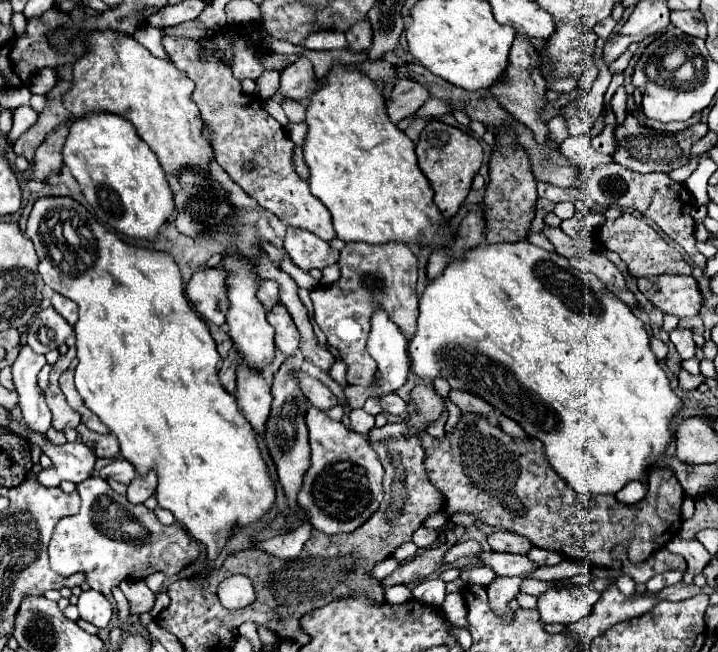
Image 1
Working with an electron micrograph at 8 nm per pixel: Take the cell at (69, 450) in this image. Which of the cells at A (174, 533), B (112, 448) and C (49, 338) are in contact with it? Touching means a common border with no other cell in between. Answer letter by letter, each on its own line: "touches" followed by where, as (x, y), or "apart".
A: touches (84, 479)
B: touches (89, 448)
C: apart

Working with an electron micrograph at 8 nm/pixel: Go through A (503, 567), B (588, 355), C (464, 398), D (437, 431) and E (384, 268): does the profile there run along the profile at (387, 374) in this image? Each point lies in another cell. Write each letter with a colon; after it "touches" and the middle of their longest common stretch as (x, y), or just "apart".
A: apart
B: touches (409, 356)
C: apart
D: apart
E: touches (367, 350)

